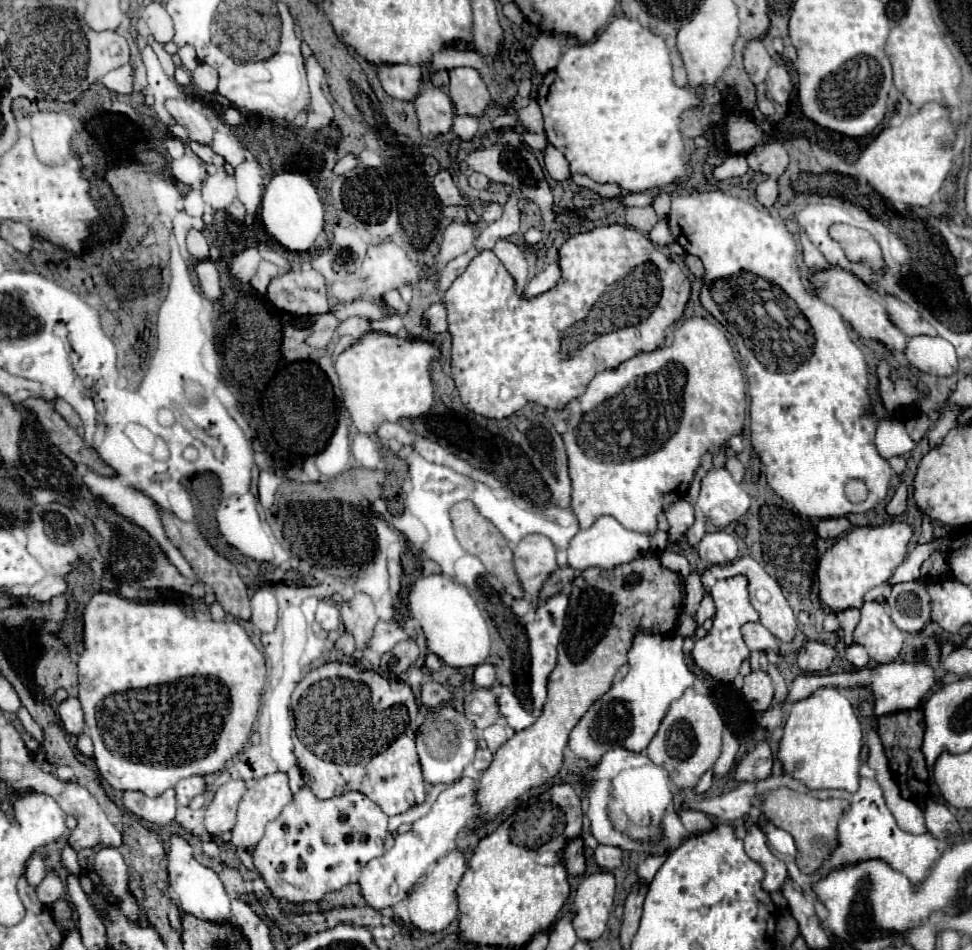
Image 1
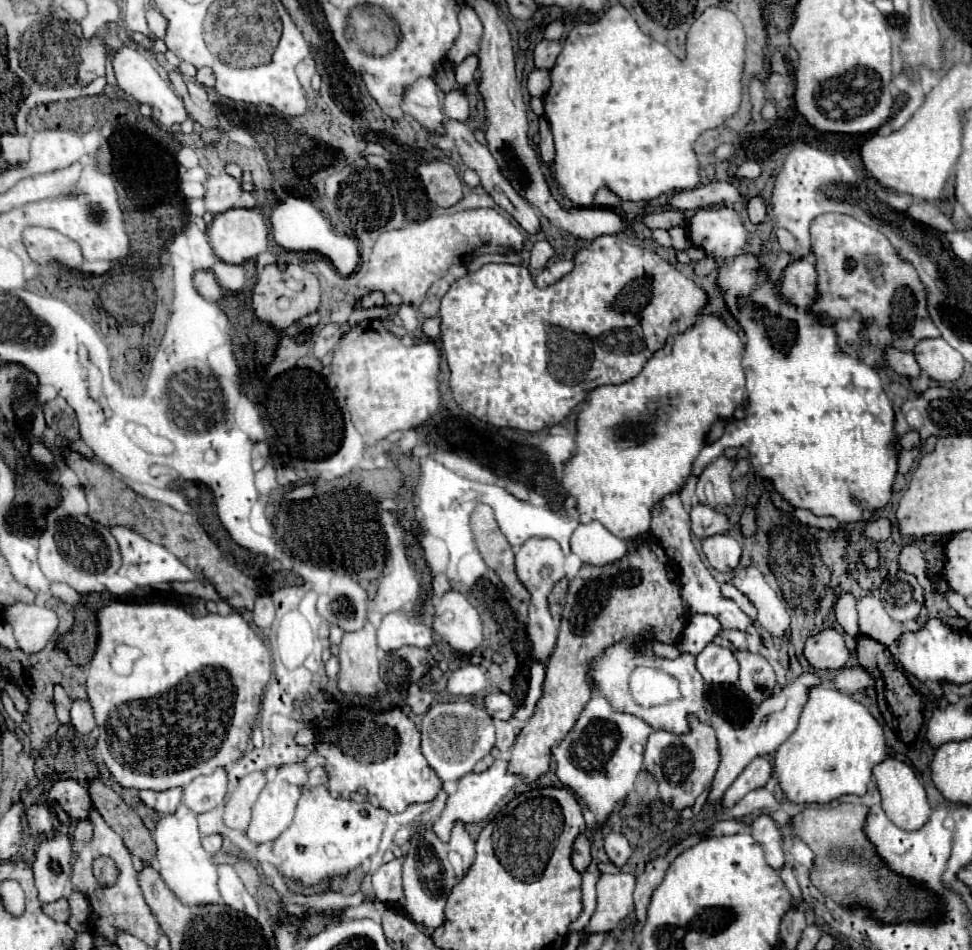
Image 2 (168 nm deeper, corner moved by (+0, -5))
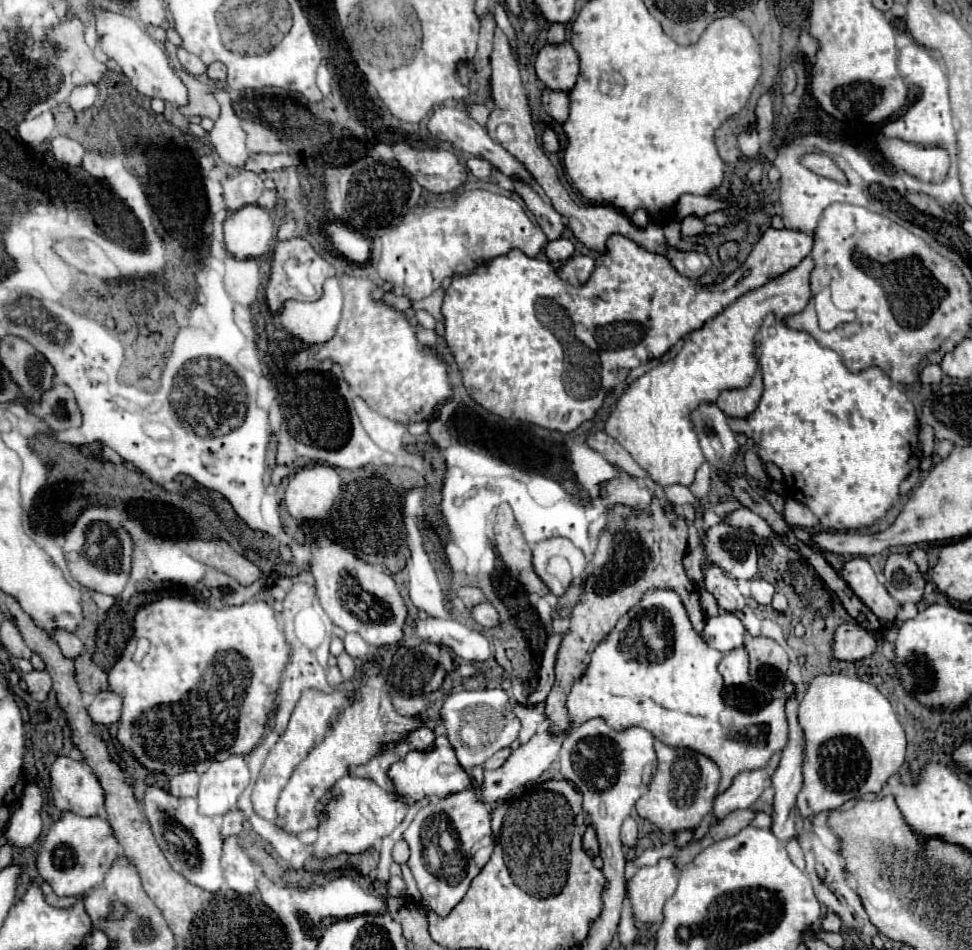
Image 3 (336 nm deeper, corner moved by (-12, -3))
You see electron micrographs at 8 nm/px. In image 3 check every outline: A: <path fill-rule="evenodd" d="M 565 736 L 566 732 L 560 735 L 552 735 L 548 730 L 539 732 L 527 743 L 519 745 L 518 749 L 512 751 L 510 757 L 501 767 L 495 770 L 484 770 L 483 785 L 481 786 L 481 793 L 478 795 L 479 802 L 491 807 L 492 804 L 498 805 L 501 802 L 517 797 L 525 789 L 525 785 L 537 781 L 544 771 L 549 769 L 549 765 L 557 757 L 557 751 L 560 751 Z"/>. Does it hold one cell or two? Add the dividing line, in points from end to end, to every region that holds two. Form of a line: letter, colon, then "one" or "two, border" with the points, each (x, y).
A: one

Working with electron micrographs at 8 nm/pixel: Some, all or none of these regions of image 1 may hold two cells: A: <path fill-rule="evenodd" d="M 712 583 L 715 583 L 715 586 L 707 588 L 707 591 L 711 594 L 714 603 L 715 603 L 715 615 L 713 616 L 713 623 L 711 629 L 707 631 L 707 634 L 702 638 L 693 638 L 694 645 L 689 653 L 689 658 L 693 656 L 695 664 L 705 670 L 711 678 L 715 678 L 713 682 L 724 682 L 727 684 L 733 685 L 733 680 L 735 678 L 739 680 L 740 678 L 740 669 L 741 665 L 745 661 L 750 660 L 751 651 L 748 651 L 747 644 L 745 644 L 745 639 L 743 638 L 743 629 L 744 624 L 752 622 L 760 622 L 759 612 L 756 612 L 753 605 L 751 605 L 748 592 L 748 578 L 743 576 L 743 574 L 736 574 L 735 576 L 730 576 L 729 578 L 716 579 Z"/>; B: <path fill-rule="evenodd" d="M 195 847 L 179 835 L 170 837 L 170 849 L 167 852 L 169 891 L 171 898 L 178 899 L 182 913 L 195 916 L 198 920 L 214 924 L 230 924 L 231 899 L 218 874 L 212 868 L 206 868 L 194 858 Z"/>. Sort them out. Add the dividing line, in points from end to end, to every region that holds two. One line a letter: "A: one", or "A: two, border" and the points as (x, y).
A: one
B: one

